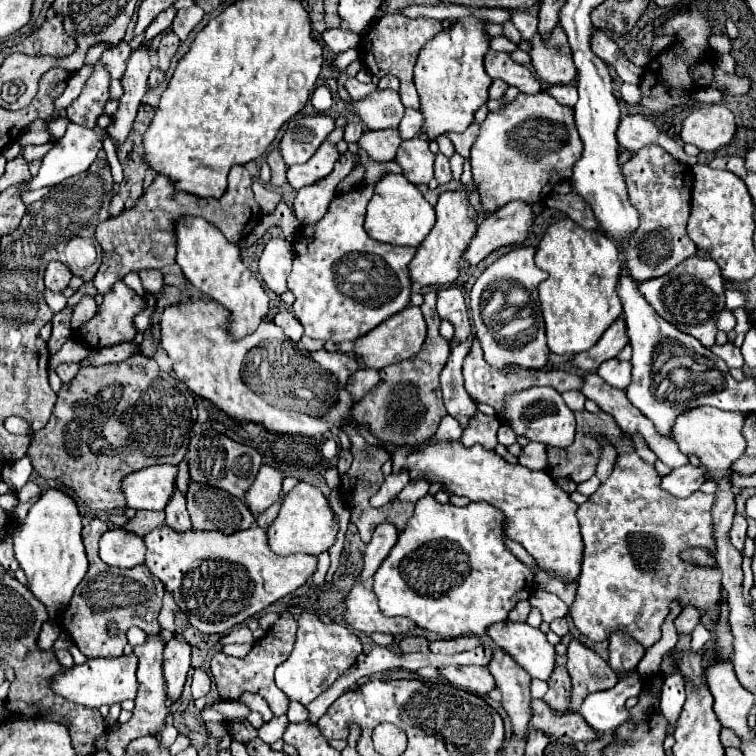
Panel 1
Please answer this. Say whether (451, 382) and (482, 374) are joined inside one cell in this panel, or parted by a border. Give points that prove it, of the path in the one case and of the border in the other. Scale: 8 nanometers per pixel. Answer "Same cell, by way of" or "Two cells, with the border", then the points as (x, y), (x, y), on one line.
Two cells, with the border (475, 339), (470, 353), (466, 356), (463, 363), (463, 379), (466, 392), (477, 403)

